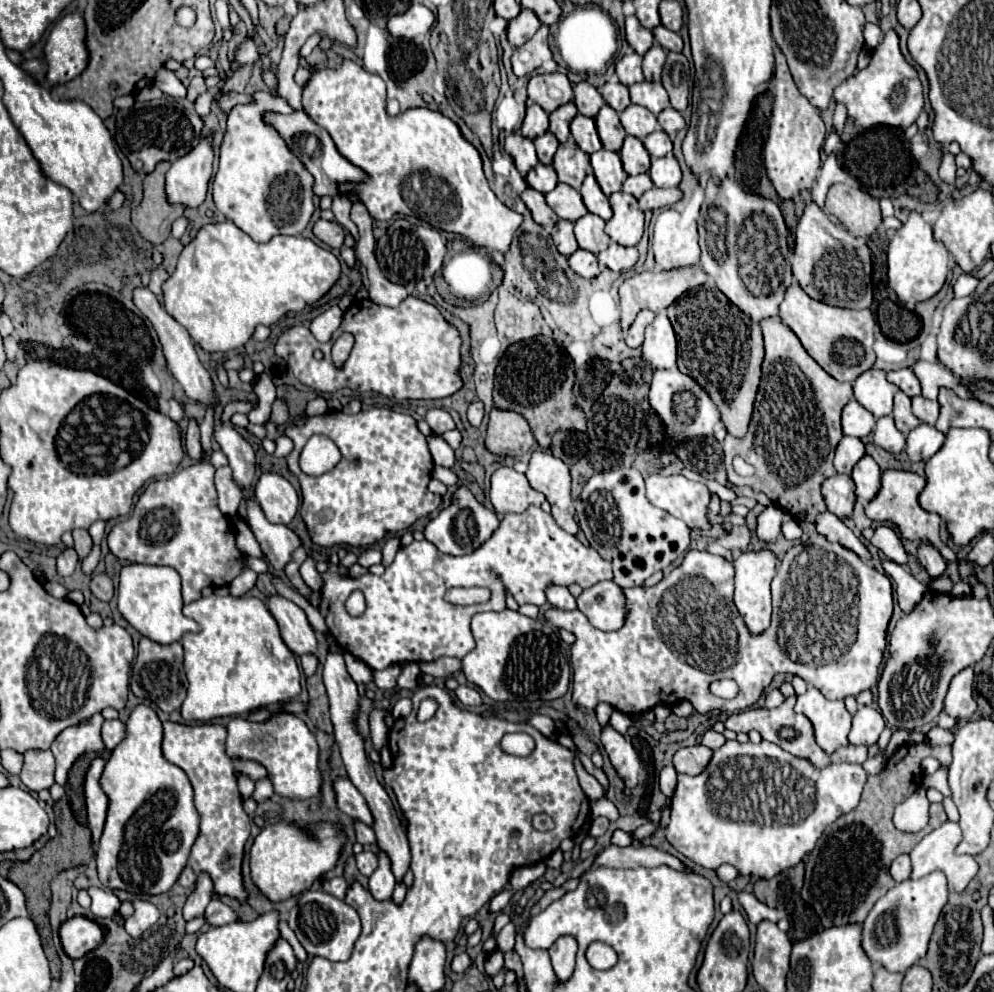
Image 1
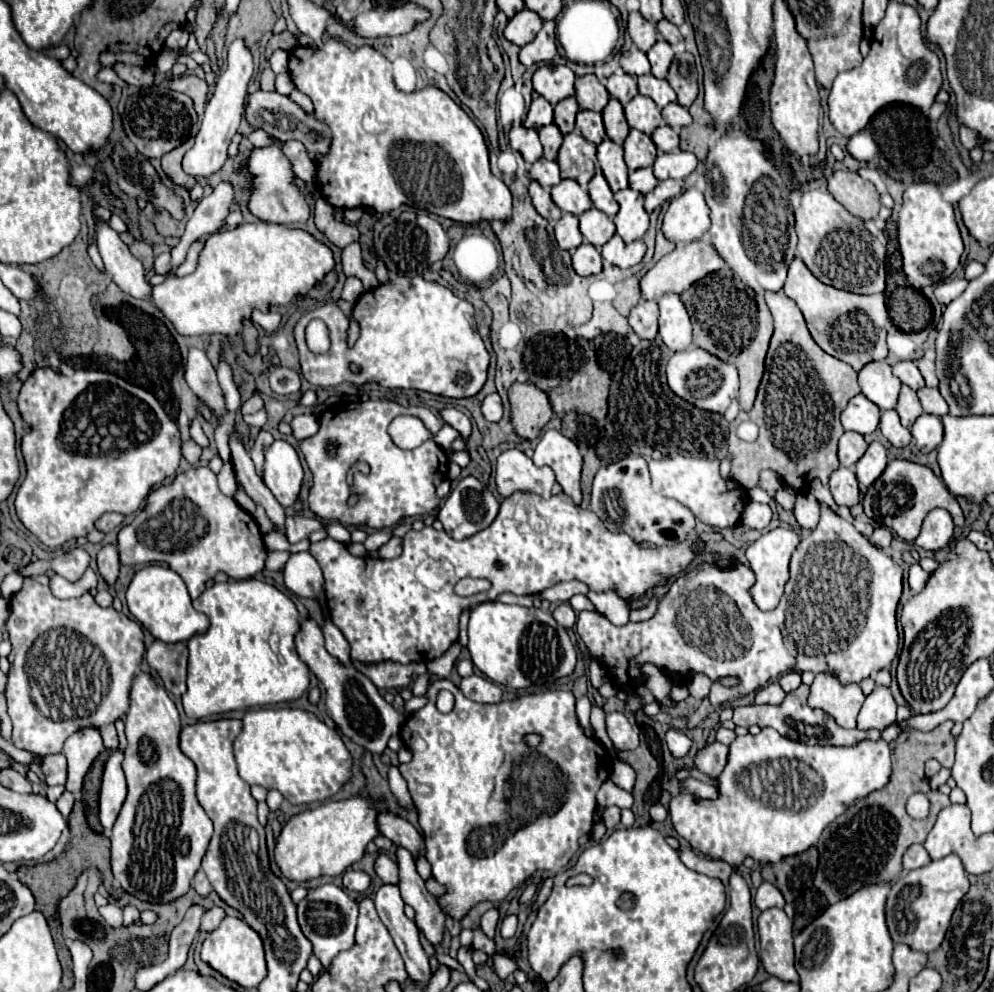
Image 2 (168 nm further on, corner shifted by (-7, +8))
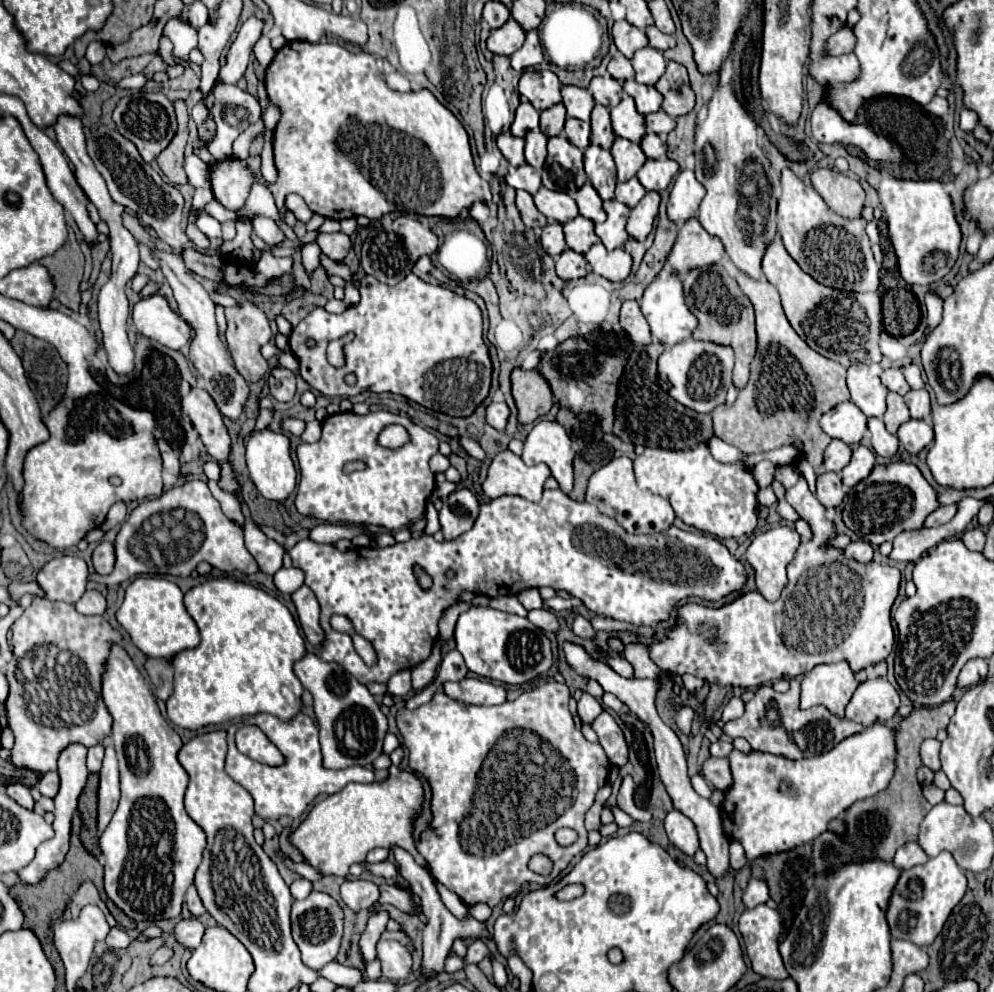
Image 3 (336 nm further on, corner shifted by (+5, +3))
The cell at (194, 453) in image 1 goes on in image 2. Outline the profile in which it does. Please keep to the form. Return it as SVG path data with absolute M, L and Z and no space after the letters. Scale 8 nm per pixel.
M190 439L186 442L182 442L182 456L184 456L192 466L198 464L200 454L202 454L202 448L200 448L194 440Z

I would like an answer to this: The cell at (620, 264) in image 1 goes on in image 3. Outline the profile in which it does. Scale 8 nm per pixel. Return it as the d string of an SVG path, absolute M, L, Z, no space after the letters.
M594 243L584 257L586 257L588 265L592 267L592 271L596 275L606 277L608 281L620 283L630 275L632 257L624 249L608 251L602 243Z

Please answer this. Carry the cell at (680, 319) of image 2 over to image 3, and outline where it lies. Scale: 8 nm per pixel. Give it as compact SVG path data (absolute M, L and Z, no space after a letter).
M668 271L666 277L654 277L654 281L644 289L642 301L640 301L642 313L652 329L654 339L658 339L662 345L676 345L680 341L686 341L692 337L692 331L696 329L698 321L696 315L690 311L690 307L684 301L684 285L680 275L674 271Z

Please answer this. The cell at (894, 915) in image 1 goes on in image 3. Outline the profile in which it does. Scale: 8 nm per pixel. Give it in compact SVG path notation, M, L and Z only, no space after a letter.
M942 851L940 855L928 859L924 865L904 869L888 907L888 925L894 939L906 939L920 947L930 945L942 931L948 915L960 903L966 893L966 875L954 861L952 853Z

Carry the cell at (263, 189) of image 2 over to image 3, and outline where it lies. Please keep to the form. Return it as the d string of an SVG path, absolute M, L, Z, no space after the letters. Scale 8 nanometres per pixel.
M255 219L255 227L253 226L253 232L261 239L264 239L270 247L280 245L282 241L286 241L286 235L280 231L280 227L278 227L278 225L274 225L274 221Z

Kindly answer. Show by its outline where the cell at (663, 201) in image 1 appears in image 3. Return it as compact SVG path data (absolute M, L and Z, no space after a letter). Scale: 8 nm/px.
M652 191L652 193L646 193L644 199L632 209L628 223L626 223L626 231L628 231L630 239L644 241L648 237L648 233L652 231L654 217L658 213L658 203L660 203L660 197L658 197L658 193Z

